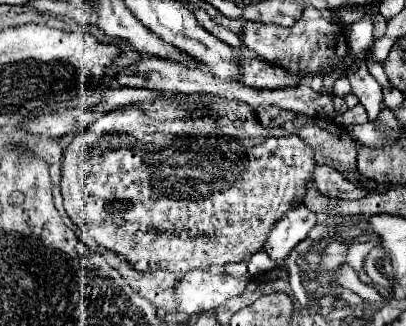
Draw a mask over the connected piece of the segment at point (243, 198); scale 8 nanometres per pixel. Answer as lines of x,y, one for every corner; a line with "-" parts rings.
138,109
114,111
76,133
62,155
62,195
66,213
98,245
114,251
140,273
208,271
212,267
246,261
264,247
272,225
304,199
304,185
308,179
314,181
322,195
336,199
362,199
366,195
366,189
346,181
336,169
316,165
312,147
284,129
266,129
260,125
260,137
236,139
236,145
228,141
224,157
204,159
204,125
198,117
170,121
170,135
150,135
150,123
150,117

